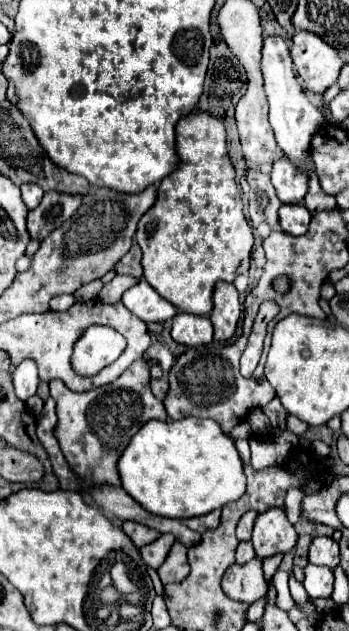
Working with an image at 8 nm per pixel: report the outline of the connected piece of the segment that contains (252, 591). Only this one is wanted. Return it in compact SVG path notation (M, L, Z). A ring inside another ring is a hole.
M254 557L246 565L232 565L226 569L222 577L222 591L230 599L244 603L254 603L256 599L264 597L268 593L268 587L262 573L262 561Z

